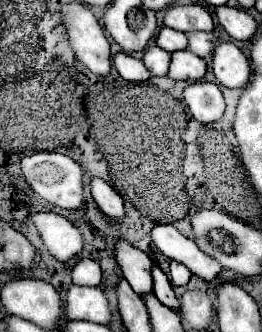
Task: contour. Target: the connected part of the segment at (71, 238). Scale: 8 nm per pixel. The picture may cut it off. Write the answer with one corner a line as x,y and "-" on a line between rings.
34,212
28,220
38,228
38,234
56,260
70,260
82,250
82,234
64,216
54,212

